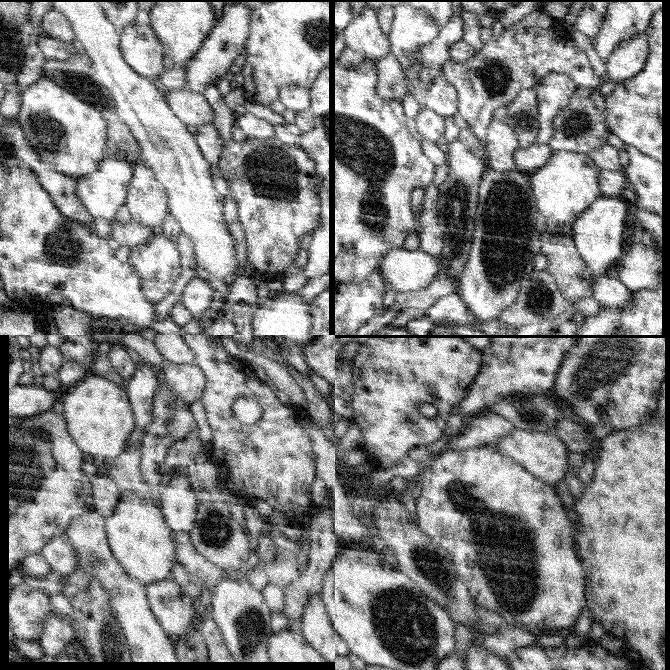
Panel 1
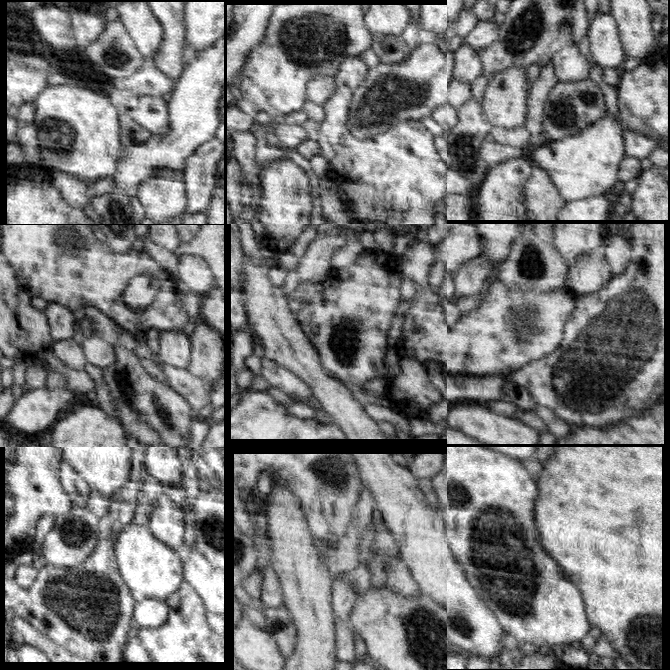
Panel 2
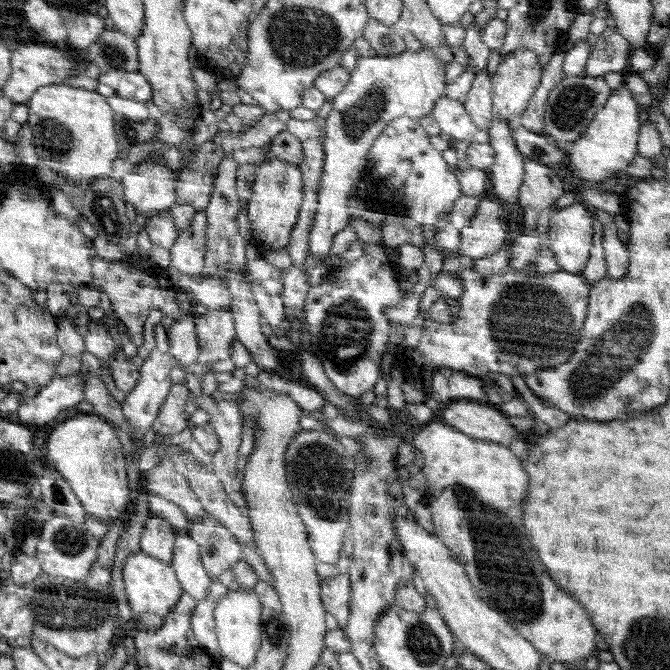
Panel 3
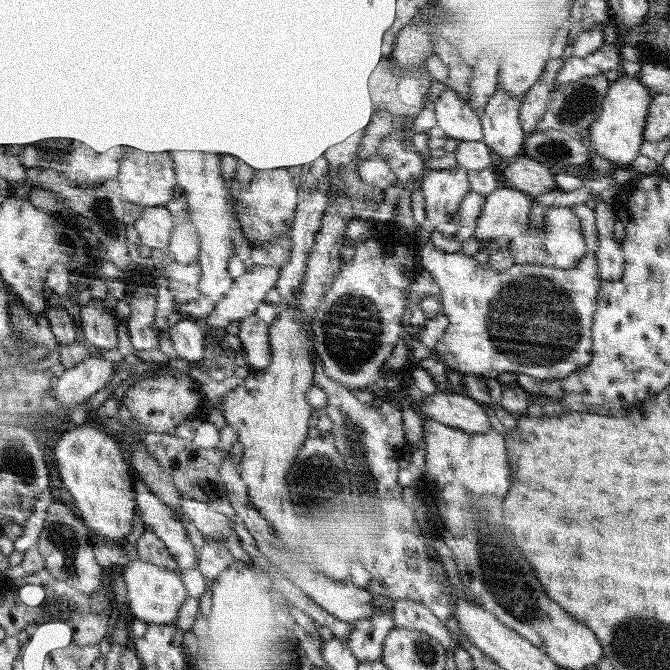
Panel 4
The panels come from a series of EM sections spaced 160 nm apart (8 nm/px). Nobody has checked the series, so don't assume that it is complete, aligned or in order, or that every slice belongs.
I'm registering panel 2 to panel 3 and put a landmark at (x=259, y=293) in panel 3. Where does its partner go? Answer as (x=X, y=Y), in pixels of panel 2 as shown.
(x=266, y=285)

